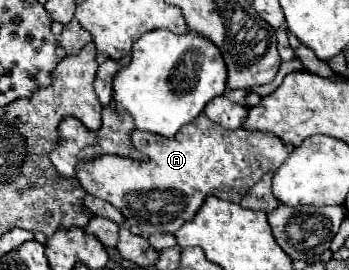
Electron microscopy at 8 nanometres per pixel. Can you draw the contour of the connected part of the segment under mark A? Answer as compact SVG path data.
M206 114L182 126L174 140L134 130L132 142L148 156L148 162L100 156L98 160L82 162L76 178L88 194L114 204L140 234L174 234L184 222L196 216L208 196L240 202L250 186L264 174L274 172L294 150L292 144L282 144L282 140L268 132L246 132L244 128L222 130Z

